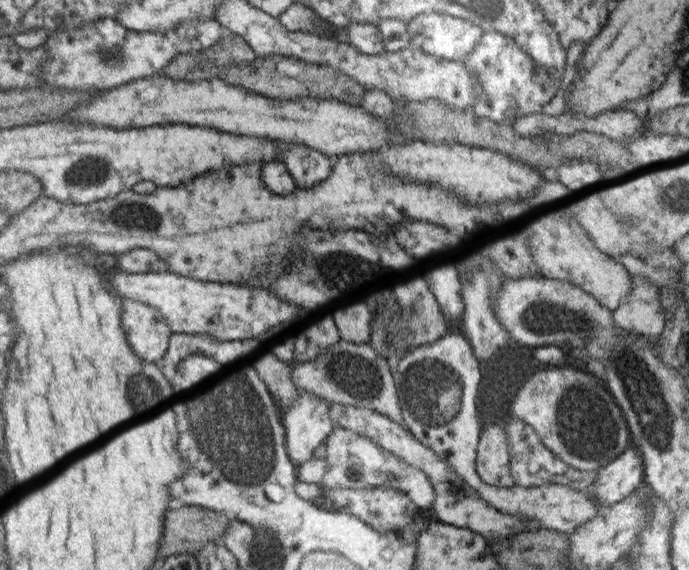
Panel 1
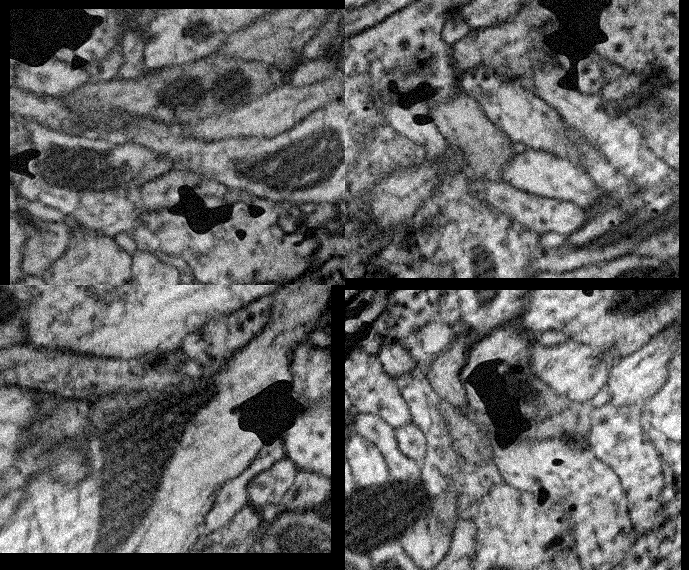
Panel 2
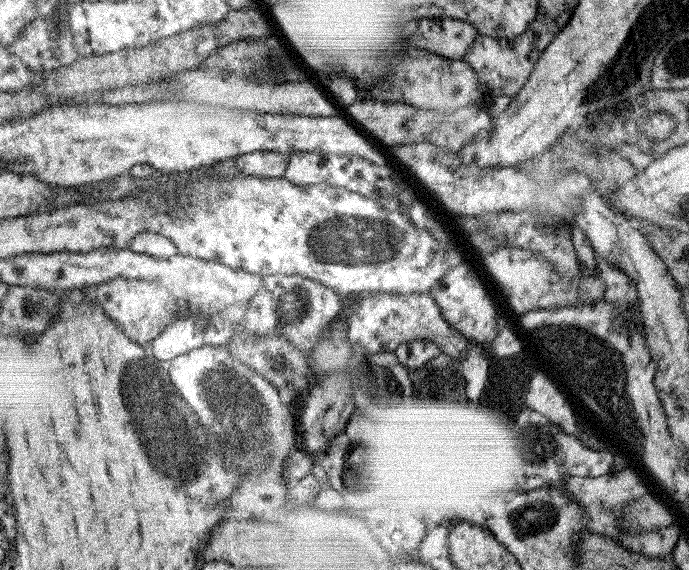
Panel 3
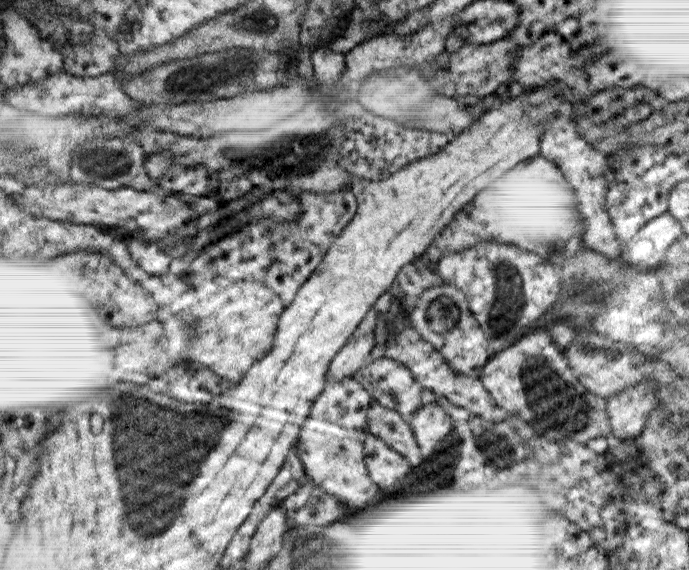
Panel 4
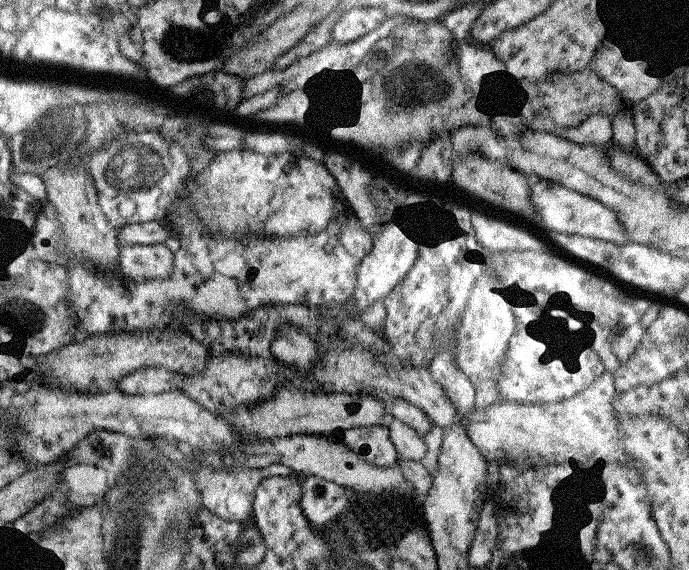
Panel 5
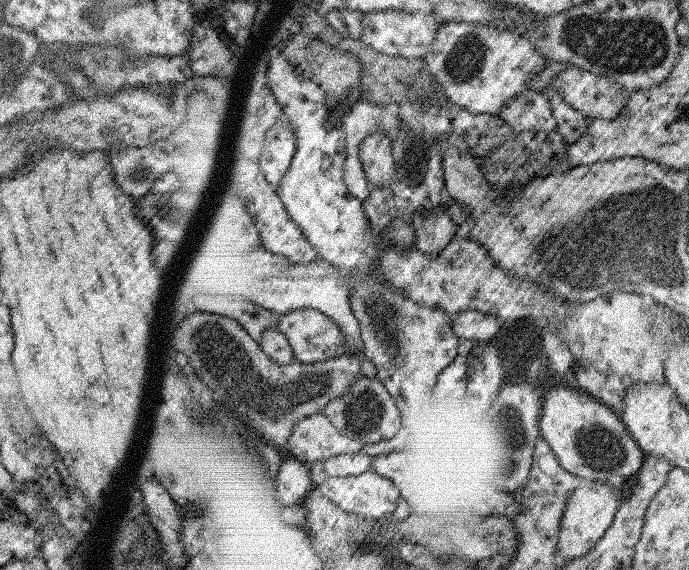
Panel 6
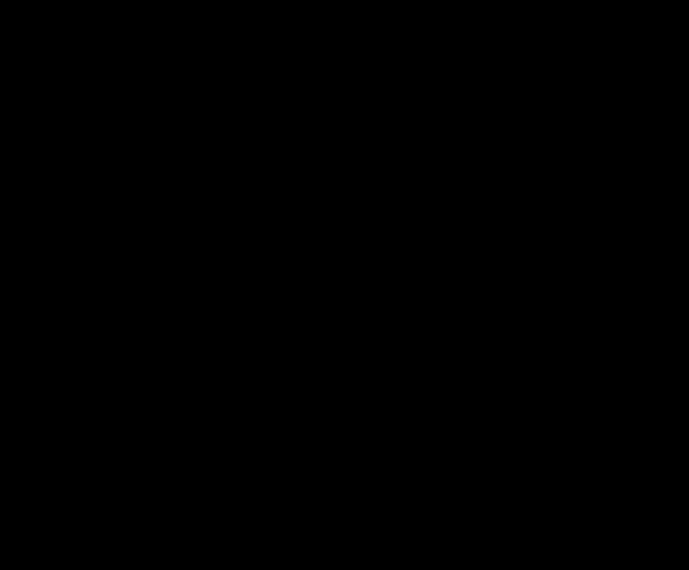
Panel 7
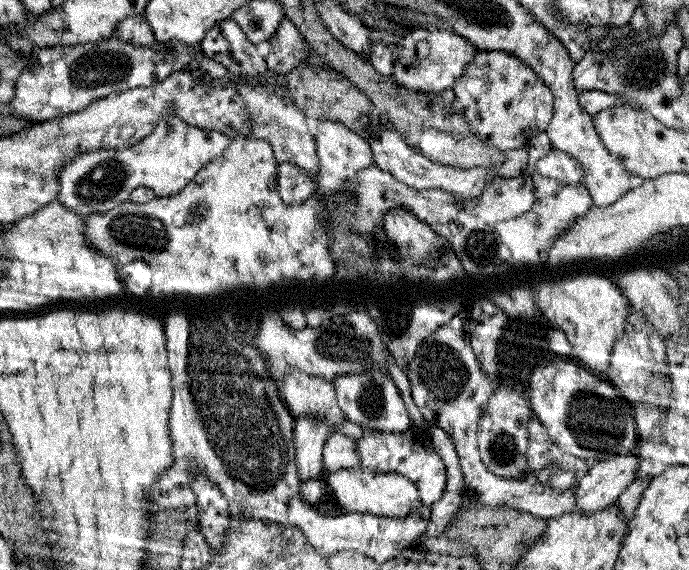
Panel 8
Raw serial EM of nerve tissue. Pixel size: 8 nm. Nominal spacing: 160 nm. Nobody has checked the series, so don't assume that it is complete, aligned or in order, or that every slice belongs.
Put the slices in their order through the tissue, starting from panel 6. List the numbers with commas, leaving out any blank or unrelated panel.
6, 8, 1, 3, 4, 2, 5

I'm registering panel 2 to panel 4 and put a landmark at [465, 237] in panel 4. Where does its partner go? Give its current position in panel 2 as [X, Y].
[455, 230]

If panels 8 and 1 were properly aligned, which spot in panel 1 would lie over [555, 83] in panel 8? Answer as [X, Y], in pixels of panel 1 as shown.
[559, 75]

